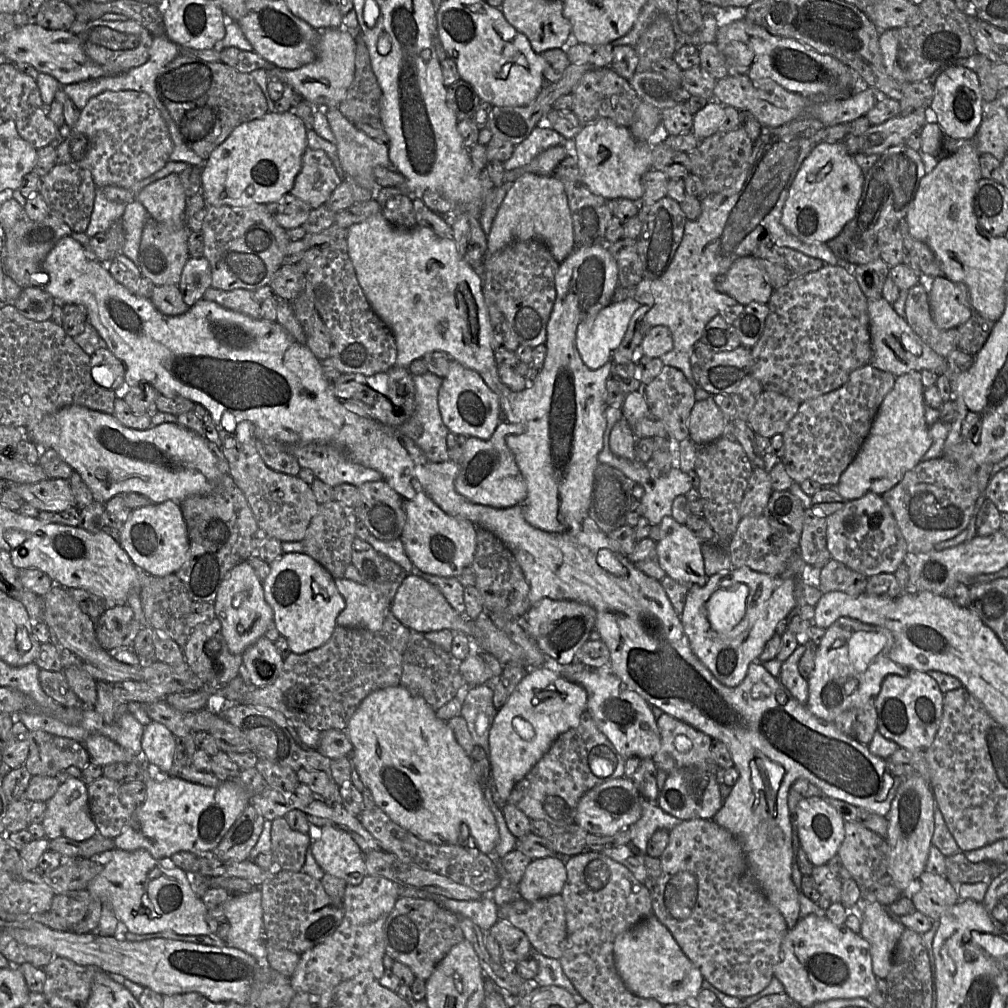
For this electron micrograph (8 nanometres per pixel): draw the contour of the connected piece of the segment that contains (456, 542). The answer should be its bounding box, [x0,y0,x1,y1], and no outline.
[400,491,476,577]

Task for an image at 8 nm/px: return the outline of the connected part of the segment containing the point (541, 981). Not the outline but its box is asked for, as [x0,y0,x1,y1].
[531,948,585,1004]

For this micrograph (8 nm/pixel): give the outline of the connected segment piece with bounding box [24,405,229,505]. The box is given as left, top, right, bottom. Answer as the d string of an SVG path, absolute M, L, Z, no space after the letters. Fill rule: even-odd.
M71 405L64 407L55 413L44 416L35 426L24 428L27 430L30 439L34 443L41 446L42 448L54 449L60 455L60 457L73 468L74 471L78 472L91 490L94 501L100 502L104 505L115 495L129 492L142 494L151 499L154 503L162 503L167 500L174 500L181 503L189 496L205 495L210 493L219 484L220 479L225 474L229 474L229 465L227 461L219 459L209 449L207 444L208 441L205 441L201 436L186 432L177 424L164 423L158 426L151 426L145 430L137 430L124 426L112 414L91 410L79 405Z

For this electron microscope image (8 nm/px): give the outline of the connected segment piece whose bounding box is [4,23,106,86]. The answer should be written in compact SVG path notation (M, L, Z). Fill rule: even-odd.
M36 23L17 27L8 35L4 56L11 63L32 65L39 73L53 76L62 86L106 75L99 65L87 57L76 35L67 30L48 30Z

